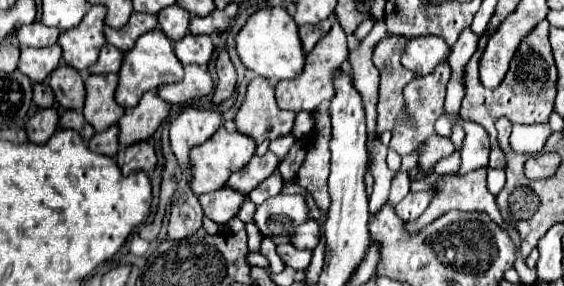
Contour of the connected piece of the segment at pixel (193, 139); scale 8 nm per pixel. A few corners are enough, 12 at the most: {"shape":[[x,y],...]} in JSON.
{"shape":[[187,107],[169,125],[171,149],[189,179],[189,149],[207,141],[221,113]]}

